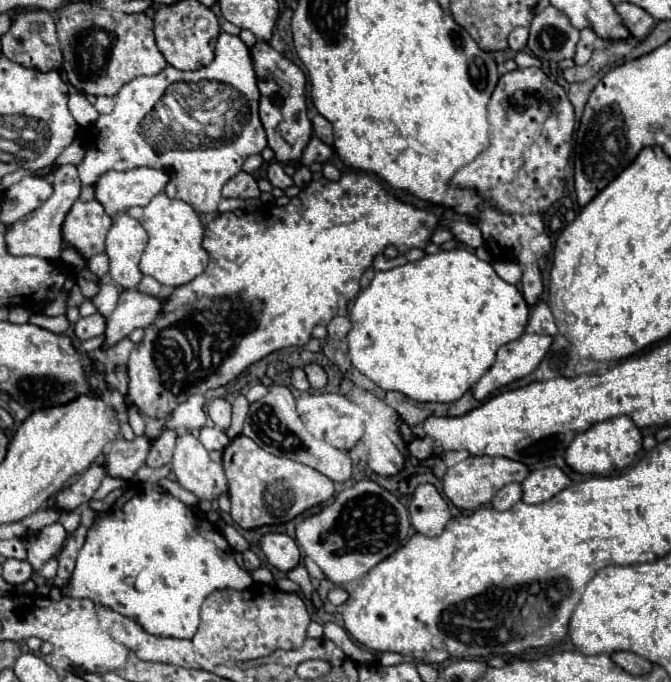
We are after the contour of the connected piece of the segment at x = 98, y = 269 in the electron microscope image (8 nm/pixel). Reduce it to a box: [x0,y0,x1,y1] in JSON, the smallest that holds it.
[88,254,108,278]

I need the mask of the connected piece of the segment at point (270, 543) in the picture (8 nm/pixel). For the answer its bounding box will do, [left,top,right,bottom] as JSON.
[260,534,300,572]

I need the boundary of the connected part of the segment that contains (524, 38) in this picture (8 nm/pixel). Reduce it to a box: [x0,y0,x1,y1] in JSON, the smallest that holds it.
[508,28,528,52]

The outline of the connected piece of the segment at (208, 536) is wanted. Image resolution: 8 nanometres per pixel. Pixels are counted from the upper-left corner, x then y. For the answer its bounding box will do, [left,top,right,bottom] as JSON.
[62,488,252,638]

